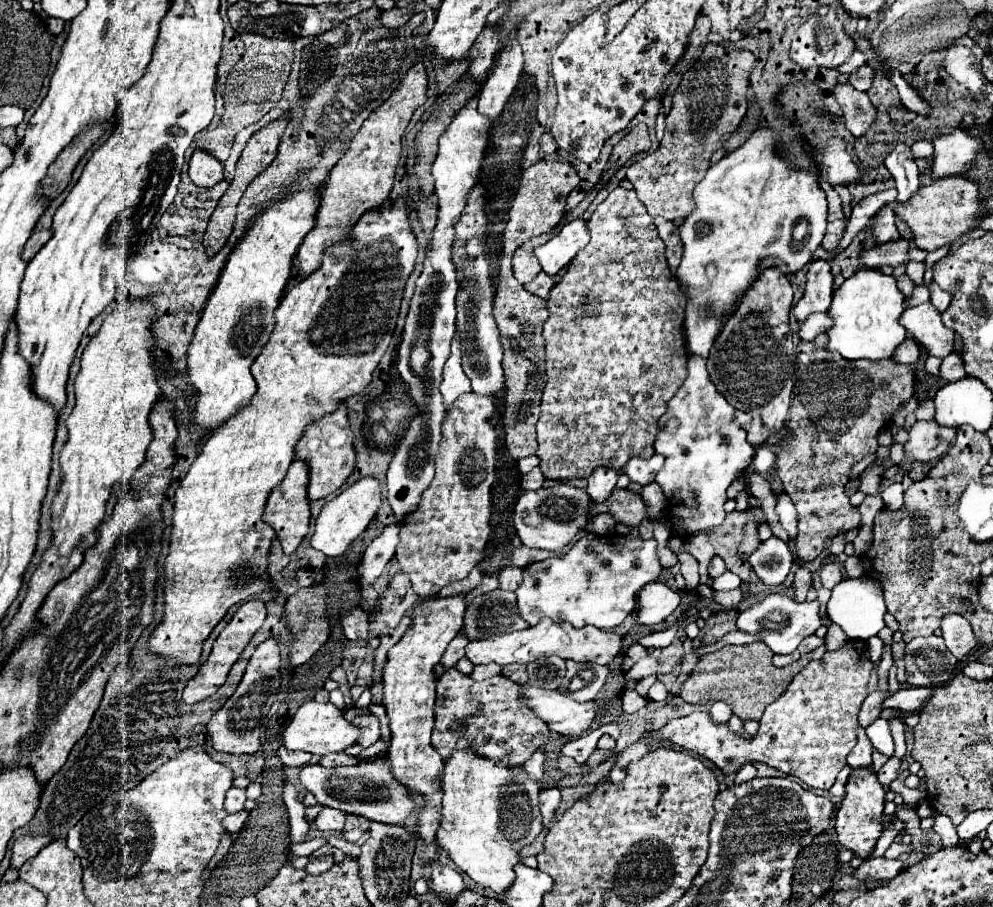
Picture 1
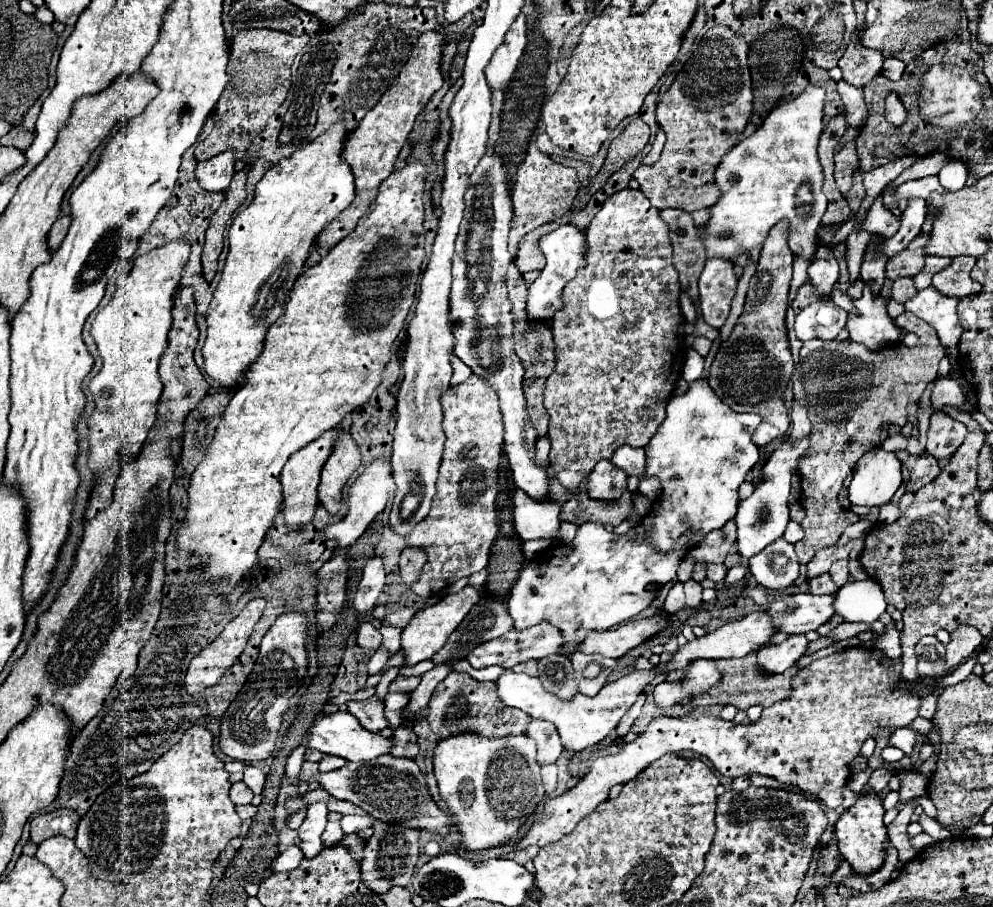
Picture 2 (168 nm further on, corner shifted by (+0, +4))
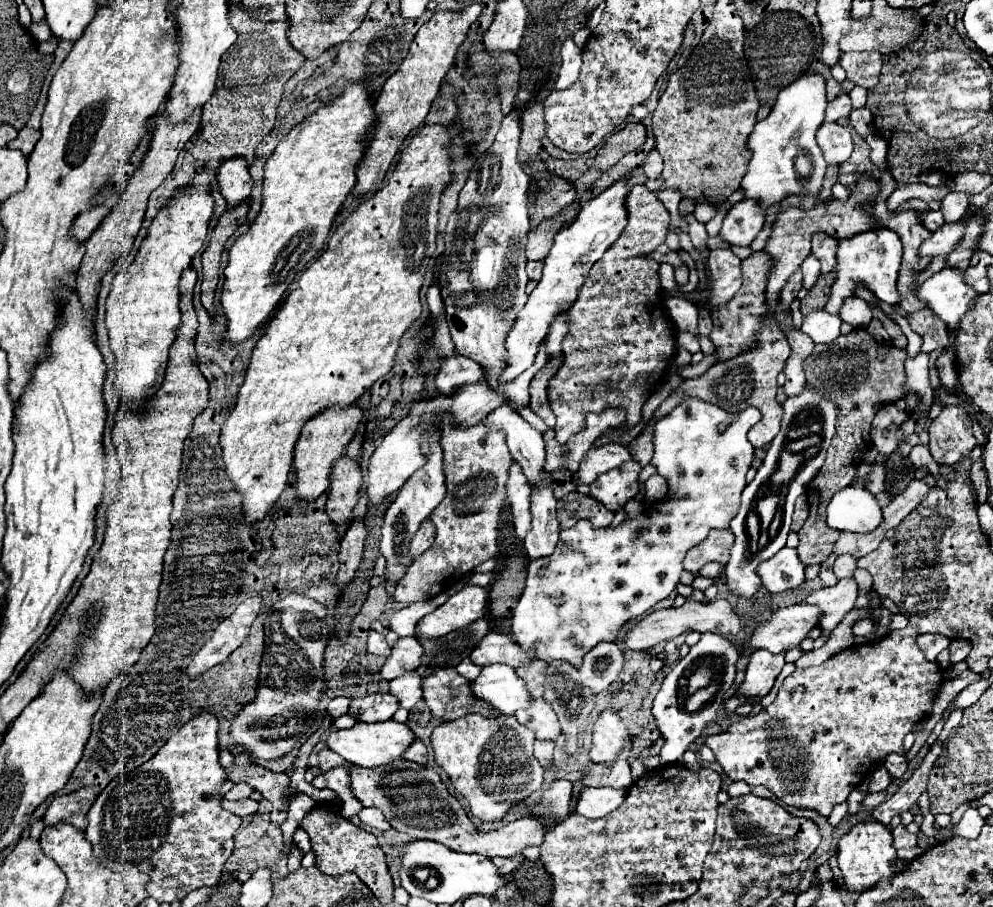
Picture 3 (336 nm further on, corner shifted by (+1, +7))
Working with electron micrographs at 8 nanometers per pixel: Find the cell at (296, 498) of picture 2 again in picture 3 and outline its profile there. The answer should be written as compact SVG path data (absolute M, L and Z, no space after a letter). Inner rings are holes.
M353 402L351 406L323 408L309 420L309 424L303 426L303 432L295 446L295 458L293 458L293 468L297 474L297 494L301 500L315 500L329 488L331 468L335 460L341 458L343 450L355 436L361 418L363 418L363 408L359 402Z

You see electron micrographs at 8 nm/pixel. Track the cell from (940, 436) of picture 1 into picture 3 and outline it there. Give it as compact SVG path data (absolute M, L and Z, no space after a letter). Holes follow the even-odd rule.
M945 406L929 426L929 450L937 464L957 464L977 446L963 408Z

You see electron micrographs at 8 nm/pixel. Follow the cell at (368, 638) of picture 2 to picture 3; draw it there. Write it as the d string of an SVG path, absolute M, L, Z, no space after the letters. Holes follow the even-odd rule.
M369 632L369 640L367 640L367 650L375 656L389 656L391 654L391 646L387 644L385 636L383 634L377 634L377 632Z

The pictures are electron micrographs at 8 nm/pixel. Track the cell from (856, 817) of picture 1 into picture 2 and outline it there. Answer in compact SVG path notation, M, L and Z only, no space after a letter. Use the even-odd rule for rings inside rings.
M864 791L858 795L856 803L850 809L846 809L836 821L834 831L838 839L838 849L858 875L868 875L884 863L884 853L890 847L890 841L888 841L886 825L882 817L884 817L884 807L882 807L880 795L874 791Z

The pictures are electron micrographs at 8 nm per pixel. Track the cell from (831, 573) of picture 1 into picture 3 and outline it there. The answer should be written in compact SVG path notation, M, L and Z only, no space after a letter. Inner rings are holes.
M841 554L837 556L835 564L833 564L833 572L839 576L839 578L851 578L853 572L857 568L857 560L851 556L851 554Z

